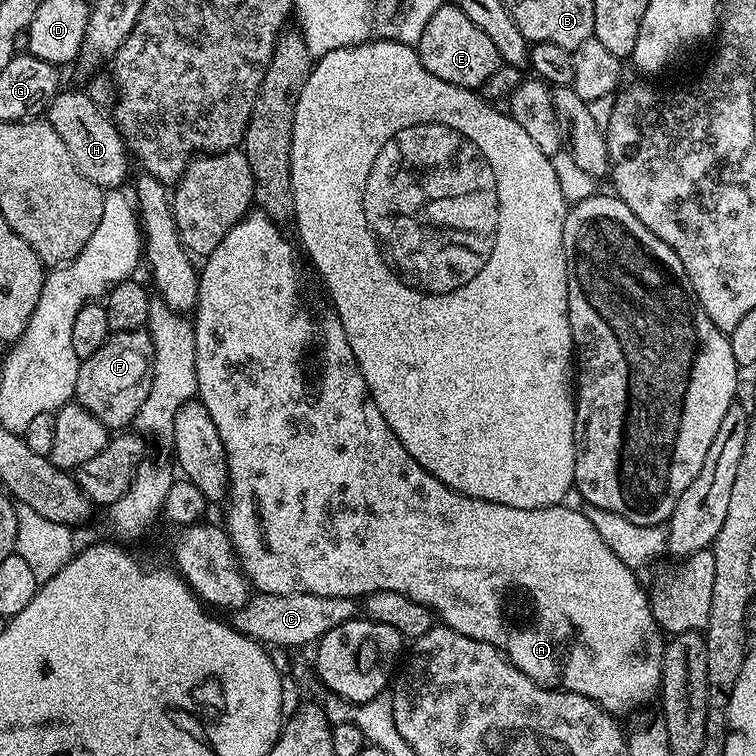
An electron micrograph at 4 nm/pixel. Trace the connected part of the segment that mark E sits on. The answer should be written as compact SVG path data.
M455 2L441 3L440 8L434 10L430 22L426 22L426 30L422 30L418 51L422 66L426 66L434 78L442 78L442 82L450 82L459 88L480 89L502 63L498 46L494 46L494 42L490 42L490 38L458 10Z

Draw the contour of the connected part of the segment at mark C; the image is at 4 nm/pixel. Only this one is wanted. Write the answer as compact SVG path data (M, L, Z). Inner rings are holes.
M266 594L253 595L231 613L230 623L237 632L258 640L265 646L296 650L303 644L315 645L334 626L353 619L358 604L351 596L323 596L322 594Z

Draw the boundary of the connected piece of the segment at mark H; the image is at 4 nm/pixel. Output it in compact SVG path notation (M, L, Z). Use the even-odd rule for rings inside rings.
M61 90L56 97L48 103L46 123L66 142L66 150L70 150L70 158L74 158L74 166L90 182L99 188L119 189L120 184L128 176L128 162L130 153L124 145L120 131L116 129L113 117L104 113L105 109L92 99L87 91L67 92Z

